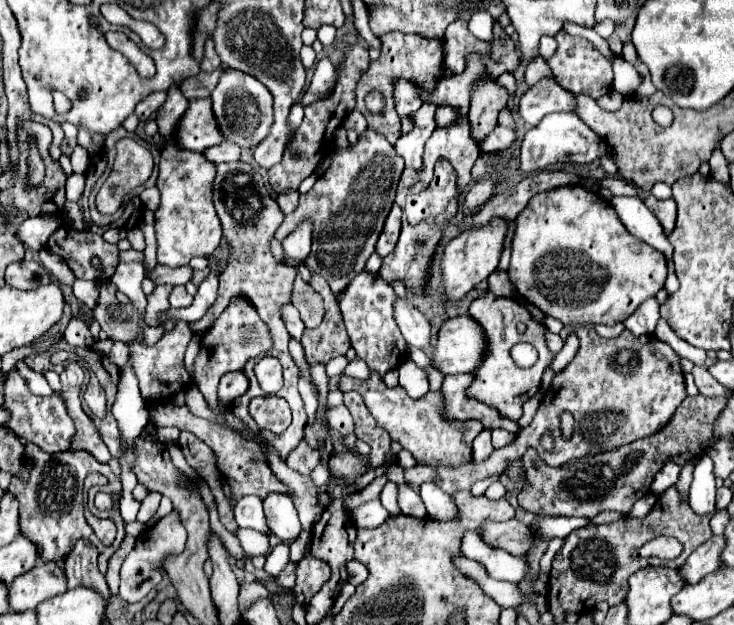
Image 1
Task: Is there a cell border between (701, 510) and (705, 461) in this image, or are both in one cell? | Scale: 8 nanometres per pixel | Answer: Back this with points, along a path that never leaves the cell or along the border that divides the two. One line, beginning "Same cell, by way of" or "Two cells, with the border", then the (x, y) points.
Same cell, by way of (701, 486)

